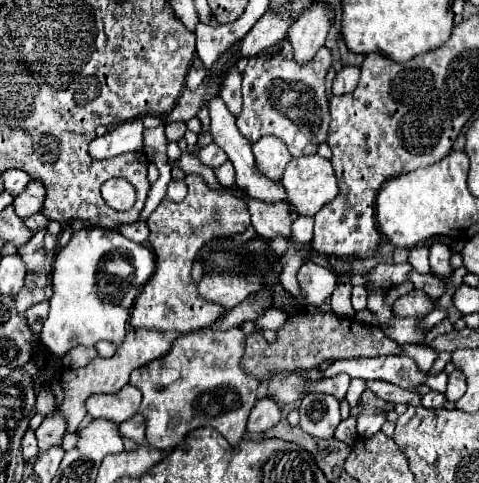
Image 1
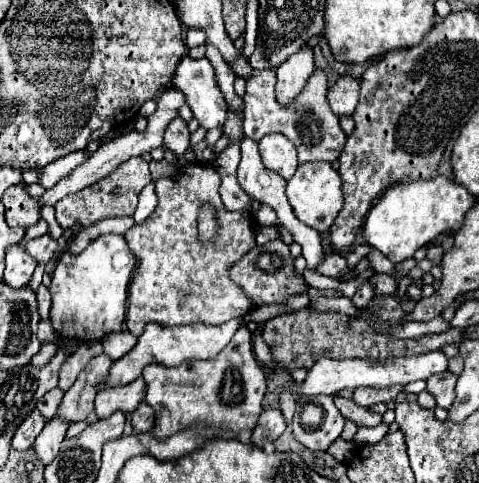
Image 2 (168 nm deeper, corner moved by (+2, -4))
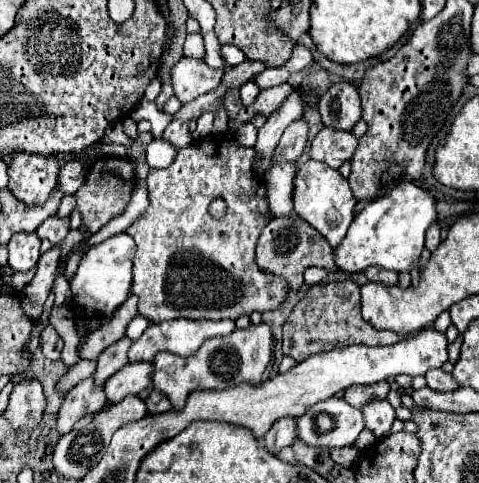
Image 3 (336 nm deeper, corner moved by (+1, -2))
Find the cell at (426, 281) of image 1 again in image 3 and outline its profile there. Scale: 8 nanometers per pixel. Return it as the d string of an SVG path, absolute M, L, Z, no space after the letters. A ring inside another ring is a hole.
M308 160L306 164L300 166L294 178L294 210L300 218L304 218L310 226L314 226L334 248L342 236L346 234L350 222L354 220L354 208L356 208L352 188L348 186L348 180L334 168Z

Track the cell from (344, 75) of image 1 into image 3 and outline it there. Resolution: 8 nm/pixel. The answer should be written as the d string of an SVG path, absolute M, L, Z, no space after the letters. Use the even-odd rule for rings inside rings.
M350 82L332 84L320 98L318 110L326 128L350 132L360 120L360 96L356 86Z

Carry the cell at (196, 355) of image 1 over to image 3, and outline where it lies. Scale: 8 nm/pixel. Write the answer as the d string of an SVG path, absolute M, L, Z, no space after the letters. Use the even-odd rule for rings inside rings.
M262 322L258 326L250 324L244 330L234 330L228 336L214 336L198 348L194 356L178 356L172 352L158 352L154 358L154 378L156 390L164 392L172 400L172 408L182 408L188 394L194 390L222 390L232 388L242 382L258 384L262 380L264 368L272 356L272 332Z

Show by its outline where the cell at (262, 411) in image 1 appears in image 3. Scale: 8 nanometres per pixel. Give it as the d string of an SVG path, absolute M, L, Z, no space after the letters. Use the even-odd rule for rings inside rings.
M282 418L278 420L264 436L264 442L266 442L266 448L272 452L272 454L280 454L282 448L288 448L290 444L294 444L296 440L296 420L294 418Z

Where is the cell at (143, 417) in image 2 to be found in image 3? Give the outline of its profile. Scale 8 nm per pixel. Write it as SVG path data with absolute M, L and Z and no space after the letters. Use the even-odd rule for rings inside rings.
M158 390L150 392L150 396L146 398L146 406L148 406L148 414L162 414L172 408L170 400L166 400L166 396L162 396L162 392Z

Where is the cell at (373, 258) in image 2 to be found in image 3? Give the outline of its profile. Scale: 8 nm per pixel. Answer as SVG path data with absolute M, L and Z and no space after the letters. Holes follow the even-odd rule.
M272 218L260 234L260 242L256 246L256 258L258 258L258 266L264 272L284 276L290 284L290 290L298 290L304 284L302 274L308 266L322 266L328 268L330 272L338 272L328 240L324 240L324 236L320 236L320 232L316 232L316 228L312 228L302 218L296 220Z

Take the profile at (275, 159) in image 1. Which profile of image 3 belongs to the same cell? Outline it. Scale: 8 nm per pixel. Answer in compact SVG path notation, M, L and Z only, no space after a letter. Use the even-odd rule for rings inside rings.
M298 118L284 130L272 162L298 160L306 148L306 142L308 142L308 122L306 118Z

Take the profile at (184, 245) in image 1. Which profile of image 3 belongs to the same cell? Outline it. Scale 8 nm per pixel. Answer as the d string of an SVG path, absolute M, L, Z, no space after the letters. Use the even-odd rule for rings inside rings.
M210 134L202 140L194 140L188 148L180 150L174 164L170 164L168 168L162 170L150 170L146 184L148 184L148 198L150 198L150 206L146 208L146 212L142 216L138 216L138 220L134 220L134 224L130 224L126 228L126 234L130 234L136 244L136 258L134 258L134 284L132 284L132 294L138 296L138 310L142 316L150 318L152 322L164 322L164 320L172 320L172 318L190 318L190 320L222 320L222 318L230 318L236 320L242 314L252 314L254 310L258 312L266 312L266 310L276 310L286 298L290 288L286 288L286 280L282 280L282 276L268 276L268 272L262 272L256 264L256 242L258 236L262 232L262 228L268 224L268 220L272 218L270 206L268 206L268 198L266 198L266 190L264 184L254 176L252 170L252 160L254 160L254 148L246 148L240 146L234 134ZM214 198L222 198L226 202L226 214L224 218L216 220L214 216L210 216L208 206Z

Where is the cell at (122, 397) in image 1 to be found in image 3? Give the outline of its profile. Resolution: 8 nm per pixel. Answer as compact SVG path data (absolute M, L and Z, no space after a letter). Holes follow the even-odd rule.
M152 362L126 364L114 376L110 376L110 380L106 380L104 392L110 404L118 404L128 394L140 394L144 388L150 386L150 380L152 380Z

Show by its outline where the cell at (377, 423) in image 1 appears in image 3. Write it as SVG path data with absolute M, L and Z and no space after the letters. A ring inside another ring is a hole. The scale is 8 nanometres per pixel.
M376 400L374 404L370 402L368 406L364 406L364 422L366 428L378 438L386 438L392 430L392 422L396 420L396 412L394 408L386 402L386 400Z

